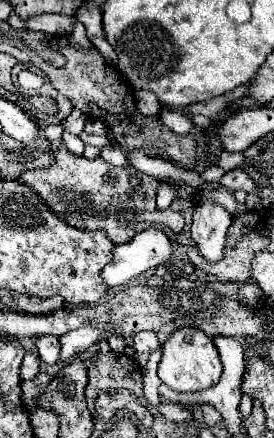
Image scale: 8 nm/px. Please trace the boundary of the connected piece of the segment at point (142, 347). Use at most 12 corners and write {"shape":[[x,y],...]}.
{"shape":[[137,332],[133,348],[137,352],[153,352],[161,344],[155,332]]}

